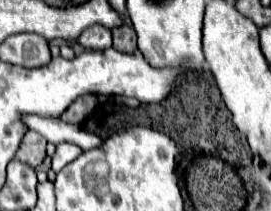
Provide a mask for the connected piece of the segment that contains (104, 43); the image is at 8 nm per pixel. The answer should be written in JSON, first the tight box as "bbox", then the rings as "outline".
{"bbox":[73,25,111,49],"outline":[[[93,25],[93,27],[87,27],[73,43],[85,49],[107,49],[111,47],[111,31],[107,31],[101,25]]]}

